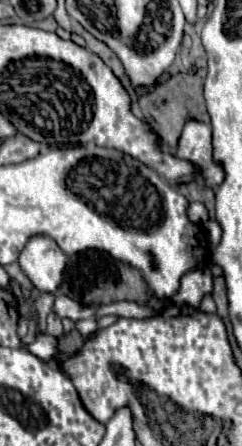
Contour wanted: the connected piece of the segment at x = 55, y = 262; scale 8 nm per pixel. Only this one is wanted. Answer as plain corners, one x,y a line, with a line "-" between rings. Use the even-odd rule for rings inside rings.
47,235
29,237
27,245
19,253
21,269
39,291
57,291
65,271
65,263
67,255

